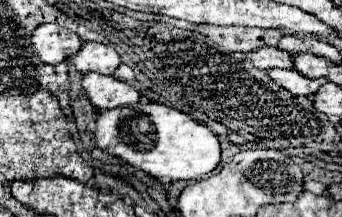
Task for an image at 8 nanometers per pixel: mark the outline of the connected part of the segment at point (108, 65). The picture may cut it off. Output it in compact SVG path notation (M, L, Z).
M83 43L81 51L69 59L79 73L97 71L101 75L113 75L113 71L121 65L121 57L113 47L101 43Z

